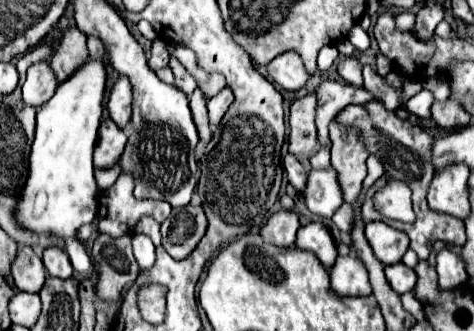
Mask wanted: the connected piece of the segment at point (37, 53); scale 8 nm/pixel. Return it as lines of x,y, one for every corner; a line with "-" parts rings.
41,44
41,46
33,48
33,50
31,50
31,52
27,52
25,56
21,56
21,60
19,60
19,64
17,64
19,74
21,74
21,76
25,76
25,70
27,70
33,62
39,62
39,60
49,60
49,56
51,56
51,46

